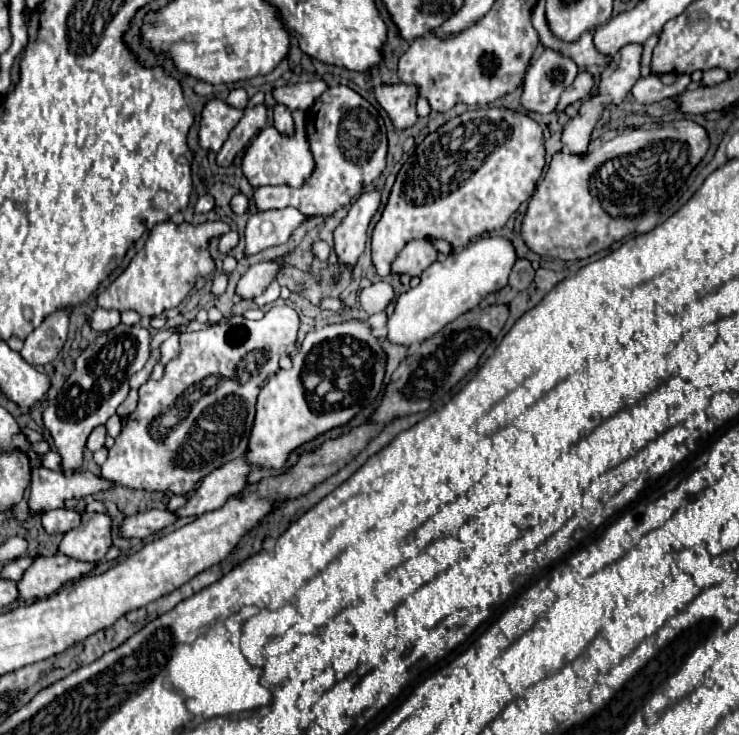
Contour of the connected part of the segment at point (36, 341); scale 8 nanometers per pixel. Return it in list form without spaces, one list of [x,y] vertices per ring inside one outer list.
[[[58,309],[52,315],[48,315],[36,329],[36,333],[32,331],[26,337],[24,349],[20,351],[22,359],[28,361],[30,365],[50,363],[66,341],[68,319],[70,319],[70,309]]]

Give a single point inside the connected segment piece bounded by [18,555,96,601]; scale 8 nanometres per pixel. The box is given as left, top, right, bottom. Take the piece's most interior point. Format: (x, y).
(47, 574)

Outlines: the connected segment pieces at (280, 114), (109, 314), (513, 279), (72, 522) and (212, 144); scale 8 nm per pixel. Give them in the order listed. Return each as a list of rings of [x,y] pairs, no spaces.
[[[280,103],[274,107],[274,127],[276,127],[282,135],[286,135],[286,137],[292,135],[292,131],[296,131],[290,109],[284,107],[284,105],[280,105]]]
[[[100,307],[88,317],[88,325],[96,333],[106,333],[112,327],[116,327],[118,323],[120,323],[120,313],[118,311],[106,311],[106,309],[100,309]]]
[[[518,259],[512,273],[510,273],[510,287],[514,291],[524,291],[534,281],[534,275],[536,273],[532,269],[532,263],[528,259]]]
[[[54,509],[42,515],[42,525],[48,533],[66,533],[80,525],[80,517],[82,513],[78,513],[76,509]]]
[[[220,99],[208,101],[200,121],[200,145],[204,149],[220,151],[232,127],[236,127],[240,119],[242,119],[242,111],[230,107],[226,101]]]

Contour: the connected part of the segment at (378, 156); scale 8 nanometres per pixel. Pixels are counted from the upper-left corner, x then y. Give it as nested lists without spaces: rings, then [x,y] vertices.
[[[328,87],[320,95],[320,99],[306,111],[306,135],[314,157],[312,175],[300,187],[258,187],[254,191],[254,203],[258,209],[284,209],[292,205],[306,217],[326,217],[348,205],[362,187],[378,179],[386,167],[388,141],[384,121],[380,119],[378,123],[378,111],[350,87]]]

